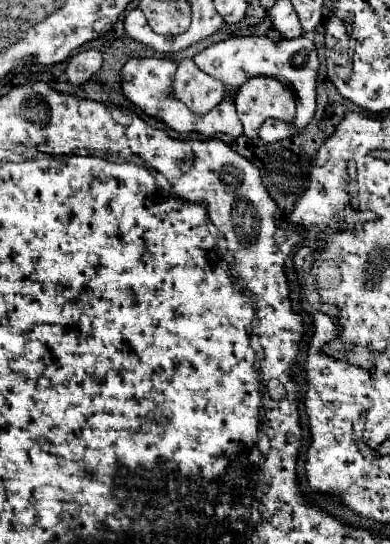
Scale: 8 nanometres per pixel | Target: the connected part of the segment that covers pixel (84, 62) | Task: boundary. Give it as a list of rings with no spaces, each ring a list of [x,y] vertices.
[[[88,49],[88,51],[80,51],[76,53],[66,67],[66,75],[68,81],[72,85],[82,85],[86,83],[92,75],[96,75],[102,69],[102,61],[100,61],[100,51],[96,49]]]

